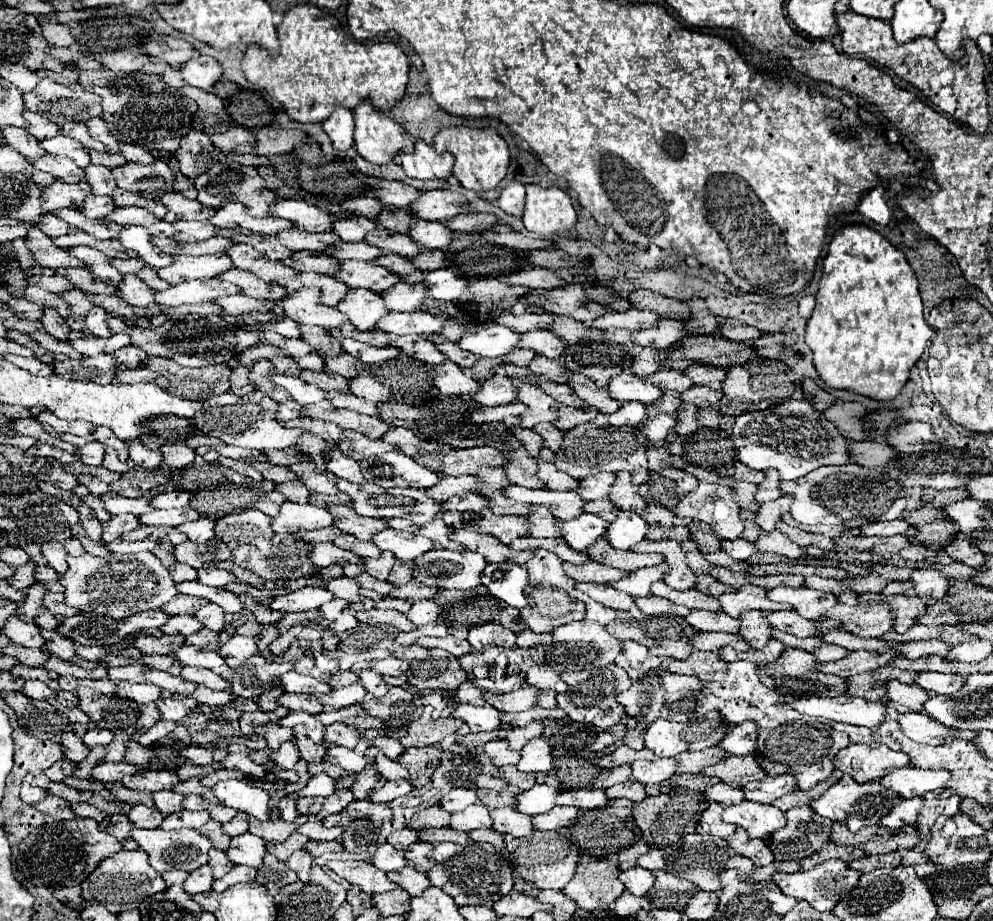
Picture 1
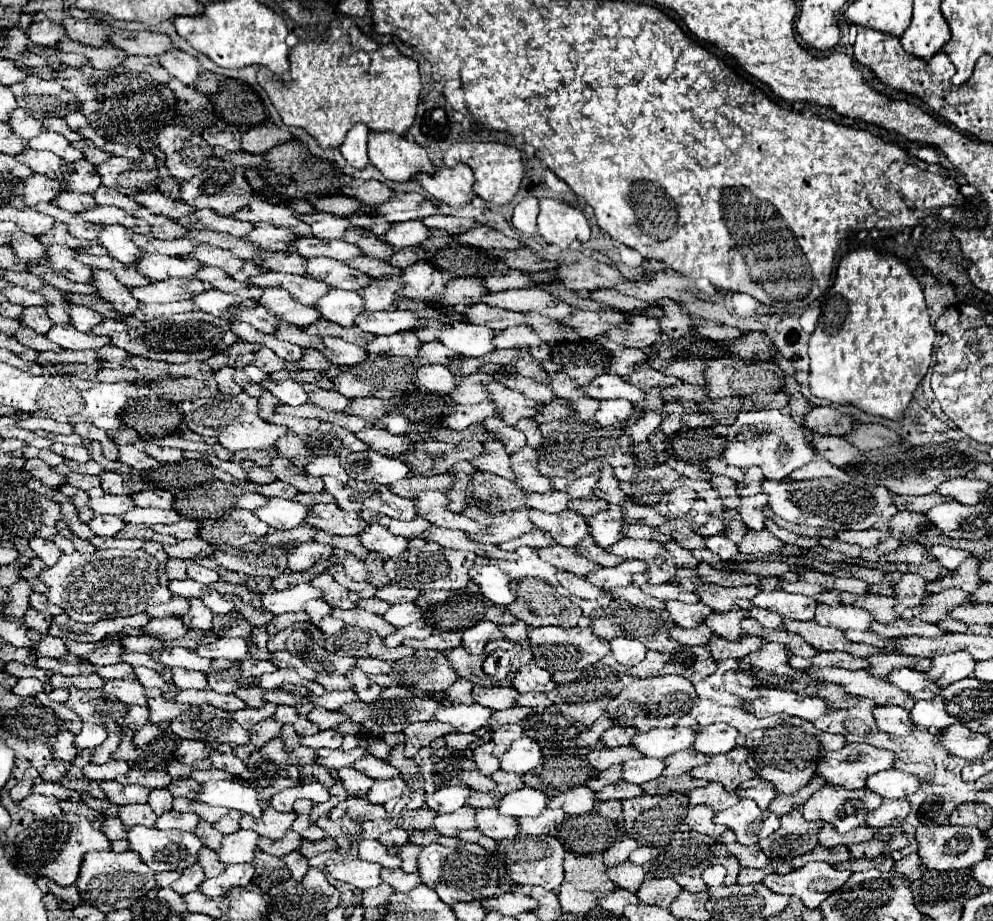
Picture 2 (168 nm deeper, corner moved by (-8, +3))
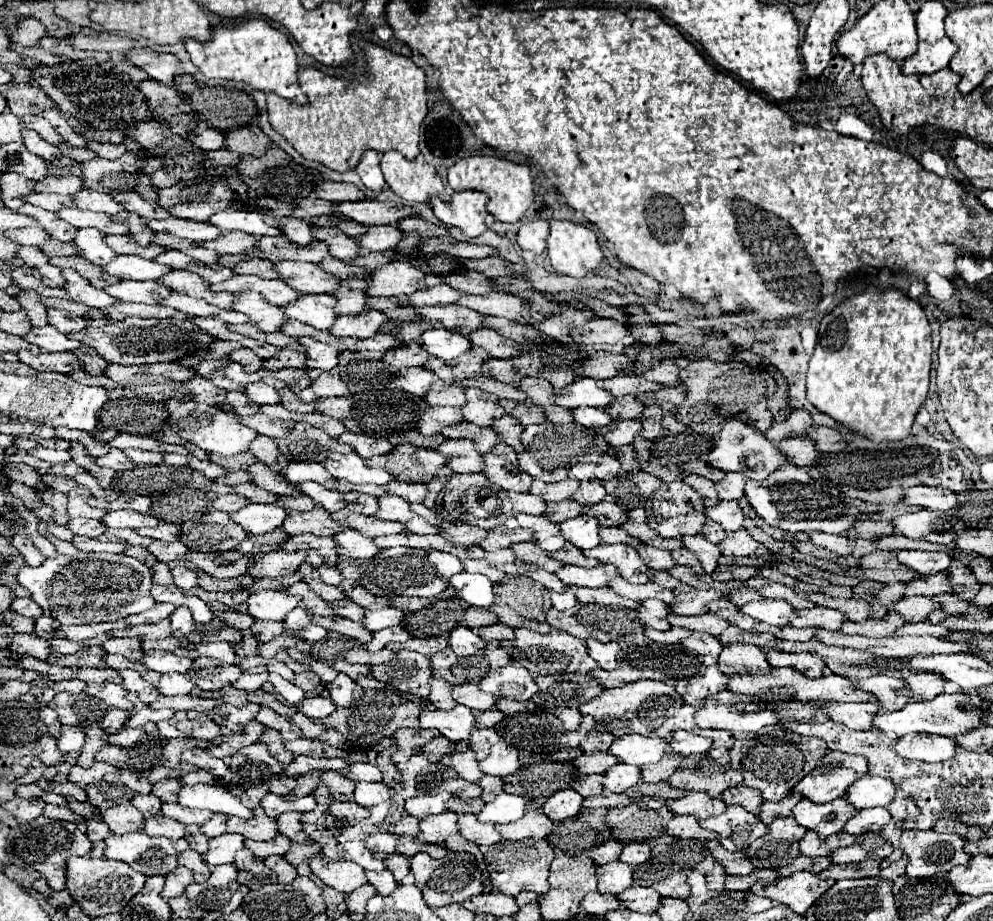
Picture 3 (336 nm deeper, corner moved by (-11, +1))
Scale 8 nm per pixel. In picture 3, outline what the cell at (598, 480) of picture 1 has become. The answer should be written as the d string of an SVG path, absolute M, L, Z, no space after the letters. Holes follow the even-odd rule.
M566 478L566 480L560 480L560 482L552 482L552 484L534 480L532 482L532 488L528 492L538 494L546 502L560 502L560 500L570 498L576 490L578 490L578 482L572 480L572 478Z

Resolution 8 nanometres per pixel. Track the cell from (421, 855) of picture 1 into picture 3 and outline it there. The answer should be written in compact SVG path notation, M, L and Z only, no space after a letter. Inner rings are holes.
M390 854L390 856L386 856L384 864L386 864L386 868L394 874L396 882L400 882L400 880L410 872L410 870L408 870L408 858L404 858L402 854Z

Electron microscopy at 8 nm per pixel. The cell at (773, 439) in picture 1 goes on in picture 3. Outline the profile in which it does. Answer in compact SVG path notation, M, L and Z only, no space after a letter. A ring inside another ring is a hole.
M732 418L732 420L724 422L724 426L720 430L720 436L718 436L718 440L716 440L716 444L714 444L714 448L712 448L710 456L708 456L708 464L710 466L714 466L718 470L724 470L724 472L742 472L752 480L764 480L768 474L772 474L784 462L788 462L788 460L786 460L784 454L780 454L780 450L776 448L774 442L764 438L762 432L754 430L752 426L744 424L738 418ZM752 454L758 456L758 462L754 466L748 466L746 458L752 456Z

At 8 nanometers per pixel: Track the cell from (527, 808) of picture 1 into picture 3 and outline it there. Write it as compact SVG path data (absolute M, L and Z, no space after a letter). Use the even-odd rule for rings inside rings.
M498 794L494 802L484 804L482 812L476 816L480 822L492 822L492 824L508 824L516 822L526 812L526 800L522 796L514 794Z

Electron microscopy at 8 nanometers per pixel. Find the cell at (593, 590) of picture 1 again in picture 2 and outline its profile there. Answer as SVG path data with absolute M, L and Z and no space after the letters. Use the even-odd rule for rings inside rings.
M559 572L557 578L559 578L561 586L565 586L571 594L575 594L575 596L579 596L579 598L589 598L589 600L599 600L599 598L609 598L609 600L613 600L613 598L617 598L615 594L605 592L603 588L593 586L587 578L575 576L575 574L571 574L571 572Z

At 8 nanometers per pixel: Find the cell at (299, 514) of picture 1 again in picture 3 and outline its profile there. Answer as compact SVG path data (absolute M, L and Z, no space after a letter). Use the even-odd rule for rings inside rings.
M248 504L230 516L248 534L264 534L274 528L280 528L286 518L286 510L274 504Z

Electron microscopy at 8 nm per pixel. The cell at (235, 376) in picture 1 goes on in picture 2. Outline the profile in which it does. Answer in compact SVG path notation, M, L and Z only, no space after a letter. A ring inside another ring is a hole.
M231 366L221 368L221 370L217 372L217 384L219 384L219 390L221 390L221 392L227 392L227 394L243 392L243 388L233 380L233 374L235 374L235 368L231 368Z

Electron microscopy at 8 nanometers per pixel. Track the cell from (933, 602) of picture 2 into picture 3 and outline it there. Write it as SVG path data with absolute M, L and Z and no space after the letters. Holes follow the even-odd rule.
M914 596L914 598L902 598L896 604L892 604L892 608L888 608L888 612L896 612L900 614L906 622L922 622L928 618L928 614L932 610L940 608L940 604L932 602L932 598L926 596Z

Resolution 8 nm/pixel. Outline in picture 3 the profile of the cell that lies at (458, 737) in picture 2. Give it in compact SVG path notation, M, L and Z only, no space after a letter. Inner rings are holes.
M436 736L434 740L426 742L422 748L420 748L422 754L438 754L438 756L446 756L446 754L452 754L454 752L454 744L450 740L446 740L444 736Z

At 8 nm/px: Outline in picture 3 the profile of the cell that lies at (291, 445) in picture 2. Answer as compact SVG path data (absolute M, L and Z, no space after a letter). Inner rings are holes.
M258 436L258 438L250 444L248 452L250 452L256 460L268 464L274 472L280 472L280 470L284 468L284 464L288 462L288 460L278 452L274 438L268 438L268 436Z

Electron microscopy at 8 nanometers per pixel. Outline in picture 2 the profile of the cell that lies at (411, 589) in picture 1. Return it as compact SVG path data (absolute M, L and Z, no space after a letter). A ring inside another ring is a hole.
M391 584L391 586L383 586L377 590L377 598L381 600L387 600L389 604L397 604L397 602L415 602L419 598L419 590L415 588L401 588L397 584Z

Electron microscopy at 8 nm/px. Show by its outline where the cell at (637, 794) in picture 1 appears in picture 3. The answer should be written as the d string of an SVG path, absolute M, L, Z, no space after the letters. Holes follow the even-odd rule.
M602 792L600 796L594 798L584 798L584 808L620 808L630 804L632 800L626 794L612 794L612 792Z

